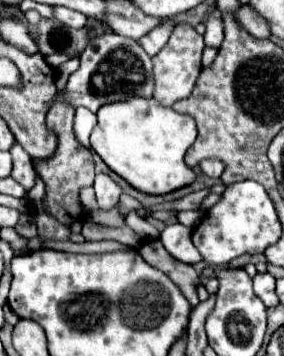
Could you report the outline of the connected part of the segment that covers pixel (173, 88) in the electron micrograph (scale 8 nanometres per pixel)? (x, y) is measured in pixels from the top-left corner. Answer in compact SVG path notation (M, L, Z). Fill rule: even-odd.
M177 24L169 42L161 48L161 52L153 58L153 80L155 80L155 90L153 98L163 104L163 106L173 106L177 100L189 98L199 72L201 72L201 52L205 48L203 36L195 32L193 26L189 24Z

